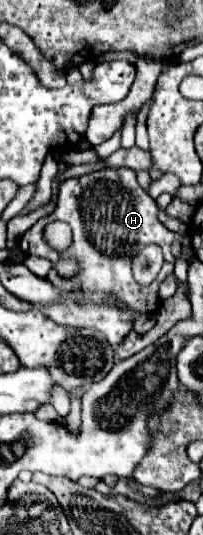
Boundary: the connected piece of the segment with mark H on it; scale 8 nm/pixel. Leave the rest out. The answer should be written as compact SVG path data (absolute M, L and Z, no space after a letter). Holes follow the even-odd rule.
M107 167L101 171L91 171L81 177L71 177L61 183L57 207L51 215L41 217L27 233L21 237L21 251L25 255L37 255L45 257L51 263L57 263L63 255L51 249L43 239L43 227L51 221L67 221L73 229L73 243L71 249L67 249L65 259L75 259L79 265L79 275L73 279L63 279L55 275L55 269L47 273L47 279L53 281L63 291L71 289L83 289L85 291L85 305L75 305L75 301L63 301L61 305L51 305L51 309L41 309L47 317L57 321L59 325L71 325L71 327L89 327L103 333L103 337L115 347L131 329L131 313L117 311L115 307L103 307L101 301L107 293L113 293L119 303L127 305L131 311L141 313L155 313L159 307L157 287L165 277L173 273L173 253L171 243L175 239L175 233L167 229L159 217L159 207L155 199L137 183L137 173L129 167ZM147 245L159 245L165 255L165 263L161 269L161 279L155 279L151 285L137 285L131 271L131 261L135 253L139 253Z

